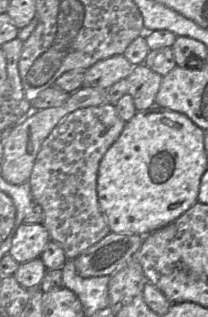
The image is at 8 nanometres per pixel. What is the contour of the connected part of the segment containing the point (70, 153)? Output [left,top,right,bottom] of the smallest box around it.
[29,104,125,260]

